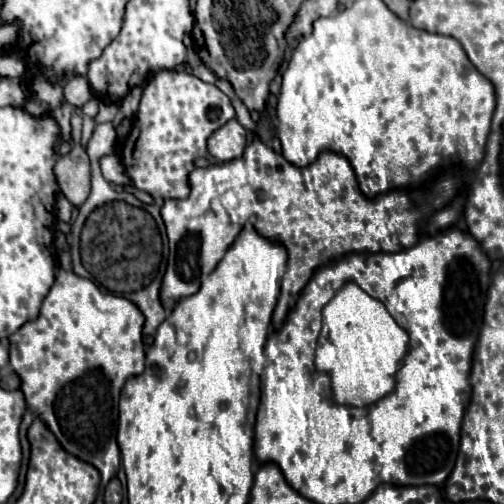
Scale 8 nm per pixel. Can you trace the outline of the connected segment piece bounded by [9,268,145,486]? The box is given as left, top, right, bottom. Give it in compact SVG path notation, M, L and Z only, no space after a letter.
M57 270L55 284L43 300L39 318L23 324L15 334L9 336L11 370L23 380L21 390L35 414L49 426L57 436L61 446L93 464L101 472L101 484L105 486L119 470L119 446L117 446L117 420L119 420L119 398L123 384L131 376L139 376L145 368L143 352L143 316L137 306L125 298L109 296L99 292L99 288L73 272Z

